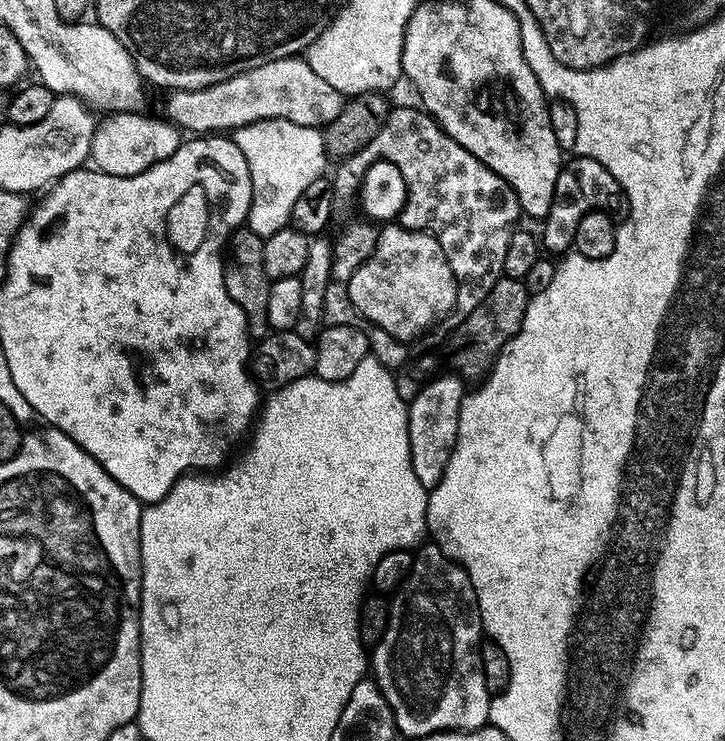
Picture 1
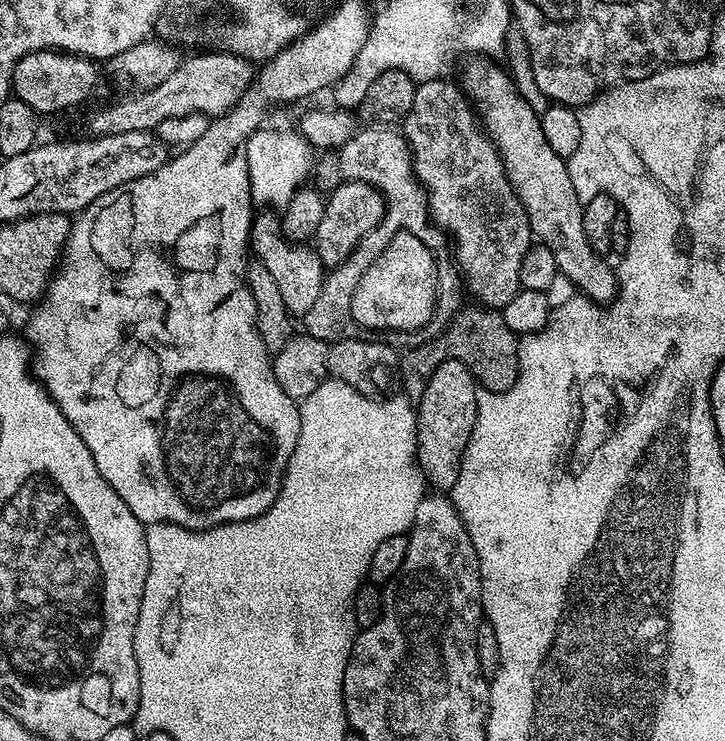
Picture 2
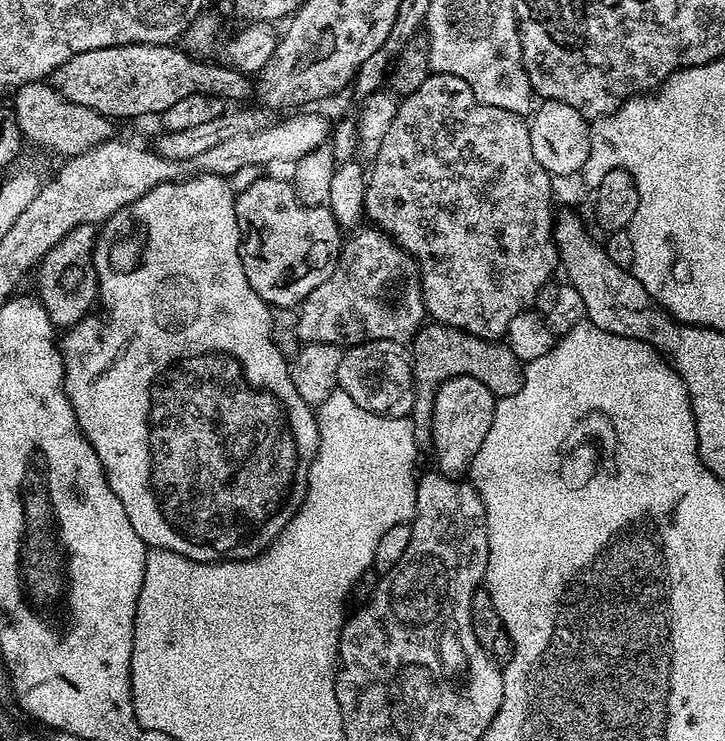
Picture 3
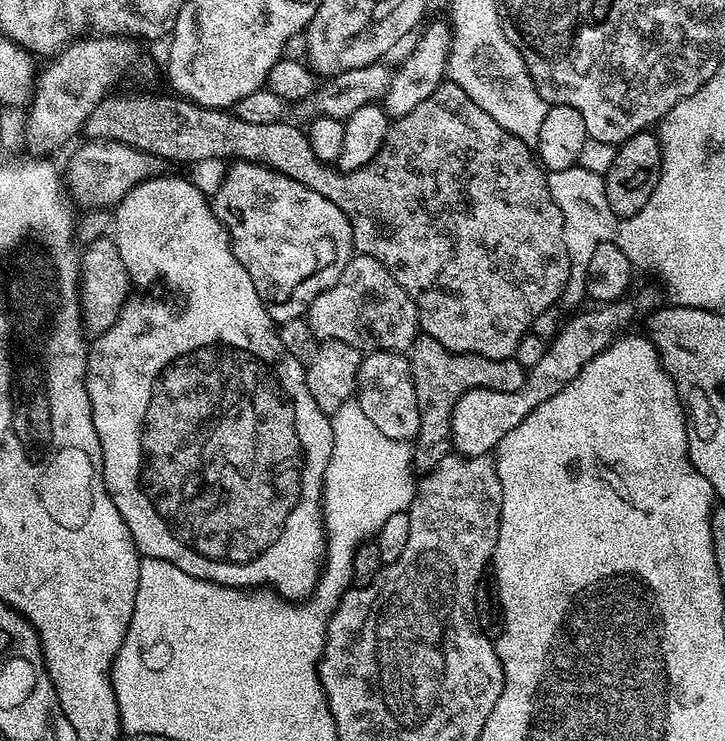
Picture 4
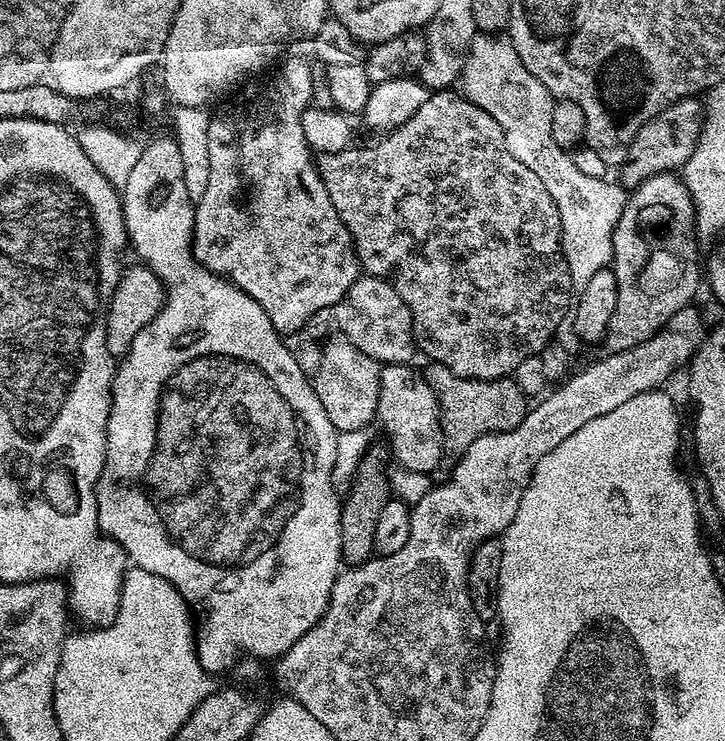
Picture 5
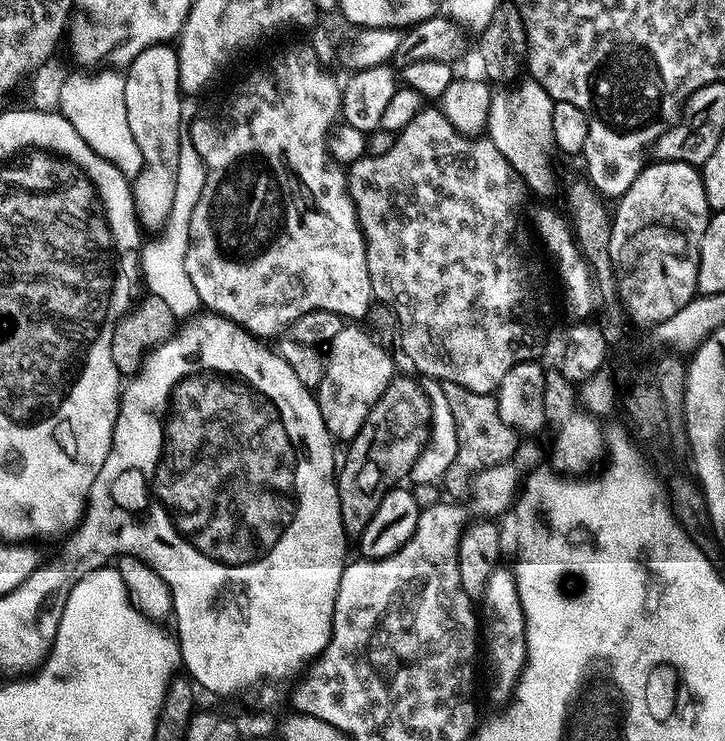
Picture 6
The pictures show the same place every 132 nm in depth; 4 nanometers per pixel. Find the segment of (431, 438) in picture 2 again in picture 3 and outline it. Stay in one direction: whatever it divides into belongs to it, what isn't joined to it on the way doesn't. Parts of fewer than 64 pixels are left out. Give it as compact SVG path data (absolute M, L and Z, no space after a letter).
M455 376L445 380L436 390L433 408L432 440L430 451L436 455L435 467L443 476L460 478L471 469L474 454L478 454L486 434L490 434L490 422L494 422L497 397L478 382L478 378Z

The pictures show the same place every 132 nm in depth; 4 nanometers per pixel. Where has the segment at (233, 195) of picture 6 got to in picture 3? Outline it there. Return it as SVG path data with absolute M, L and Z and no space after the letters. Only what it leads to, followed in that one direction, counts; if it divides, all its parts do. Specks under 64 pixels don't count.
M261 175L250 186L239 189L236 192L236 217L238 218L238 230L240 231L240 257L242 266L246 270L246 278L250 278L250 286L254 286L256 293L262 297L272 308L296 308L310 294L334 274L334 266L340 257L342 247L342 229L340 223L334 218L334 214L325 205L304 205L295 194L295 187L287 179L279 180L276 176Z

